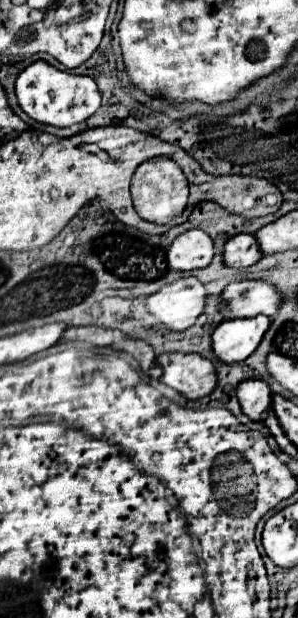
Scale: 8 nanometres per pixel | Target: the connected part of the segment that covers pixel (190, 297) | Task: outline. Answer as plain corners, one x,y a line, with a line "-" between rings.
181,277
145,297
145,307
163,327
185,331
201,315
205,301
207,293
203,285
195,277

